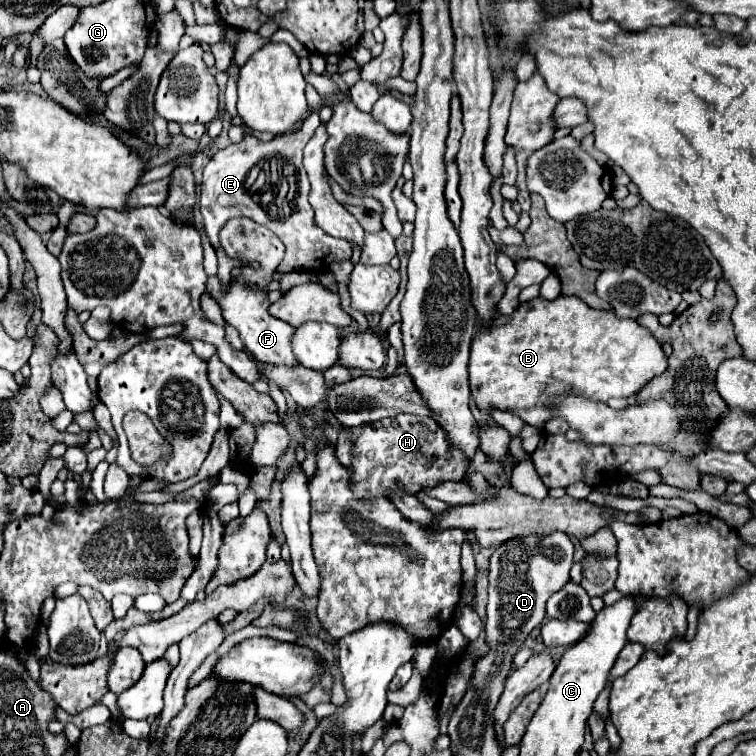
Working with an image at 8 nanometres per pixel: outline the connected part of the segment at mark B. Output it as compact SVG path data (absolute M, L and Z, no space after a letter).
M559 295L555 301L543 301L541 297L529 301L529 303L521 303L517 307L517 311L513 315L499 315L495 317L491 329L483 329L481 333L477 333L477 337L473 339L471 345L471 357L469 357L469 381L471 381L471 395L477 401L477 407L483 413L489 413L489 403L493 403L499 411L509 411L513 415L517 415L519 419L523 419L527 425L533 425L537 429L543 429L543 425L551 419L553 407L559 403L559 399L563 395L579 395L579 397L587 397L591 401L607 401L611 397L631 397L635 393L639 393L653 377L661 375L667 371L667 355L663 353L661 345L655 341L655 337L651 337L651 333L647 331L647 327L641 327L637 321L633 319L619 319L613 311L595 311L591 309L587 303L579 301L577 297L563 297Z

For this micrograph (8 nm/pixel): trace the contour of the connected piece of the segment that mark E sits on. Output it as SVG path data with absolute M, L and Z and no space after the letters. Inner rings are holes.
M310 84L305 89L308 104L314 108L305 125L293 135L281 135L269 143L263 143L255 137L245 137L237 145L229 145L223 151L217 151L209 165L203 171L201 183L201 215L205 221L207 237L219 257L227 257L219 245L221 227L233 217L249 217L259 225L271 229L285 245L285 257L279 263L279 273L291 271L325 271L319 267L331 265L335 261L345 261L351 257L347 241L327 237L313 221L311 205L307 205L307 173L303 169L303 147L321 125L319 117L322 99ZM259 207L263 213L259 213Z

